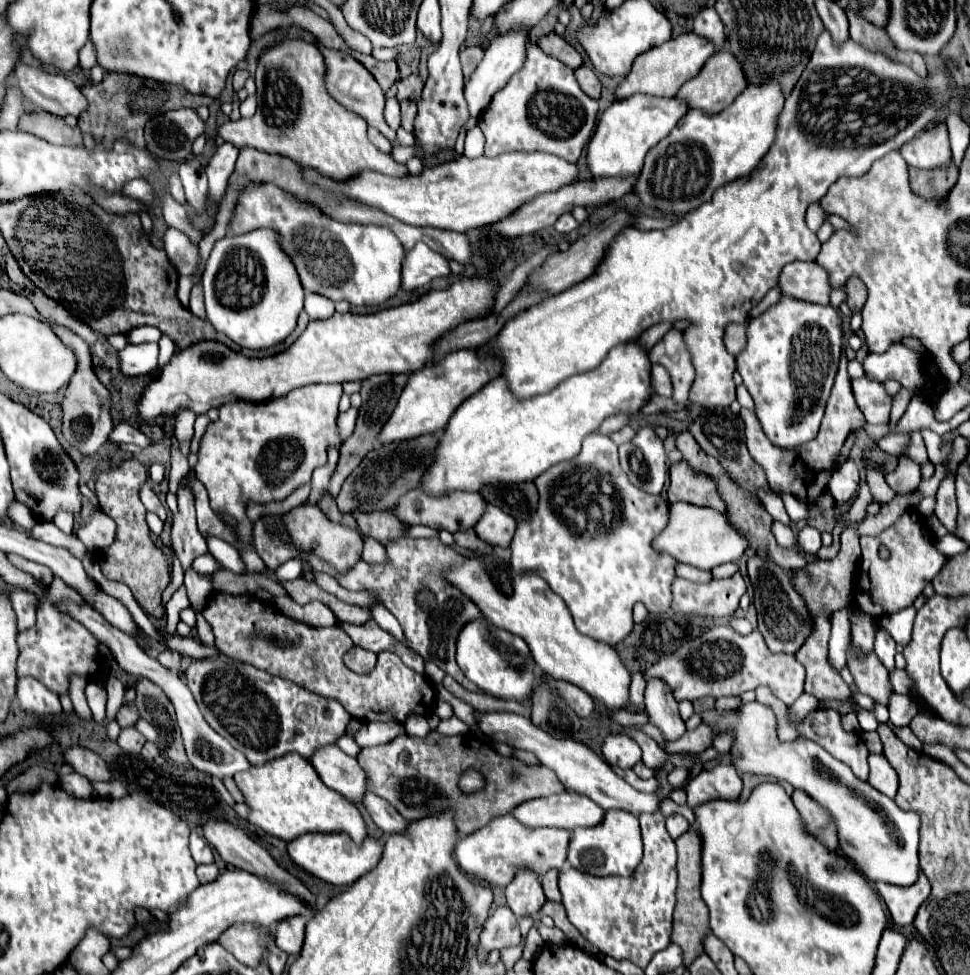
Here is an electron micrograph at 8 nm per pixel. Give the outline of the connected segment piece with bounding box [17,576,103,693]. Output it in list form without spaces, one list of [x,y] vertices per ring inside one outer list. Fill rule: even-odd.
[[[55,576],[49,586],[47,599],[39,603],[35,627],[21,631],[17,637],[19,651],[21,651],[19,659],[17,659],[17,675],[35,677],[53,693],[67,693],[69,677],[73,673],[91,677],[95,673],[101,673],[101,669],[103,669],[103,659],[97,651],[97,645],[99,645],[97,639],[81,623],[77,623],[71,617],[57,611],[55,601],[61,597],[69,597],[69,599],[75,599],[77,603],[83,603],[81,595],[77,595],[61,578]]]

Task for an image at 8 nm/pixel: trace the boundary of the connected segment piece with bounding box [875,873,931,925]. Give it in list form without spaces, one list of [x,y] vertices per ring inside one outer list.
[[[921,873],[917,885],[911,887],[897,887],[897,885],[889,885],[889,883],[875,883],[879,895],[883,897],[893,921],[897,925],[909,925],[915,919],[915,913],[919,909],[919,905],[929,897],[931,893],[931,885],[927,881],[927,877]]]

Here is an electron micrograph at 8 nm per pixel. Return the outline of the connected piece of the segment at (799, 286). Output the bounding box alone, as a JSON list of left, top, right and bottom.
[779,261,831,305]

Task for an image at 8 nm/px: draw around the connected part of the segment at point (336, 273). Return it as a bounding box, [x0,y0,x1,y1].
[229,183,405,307]

